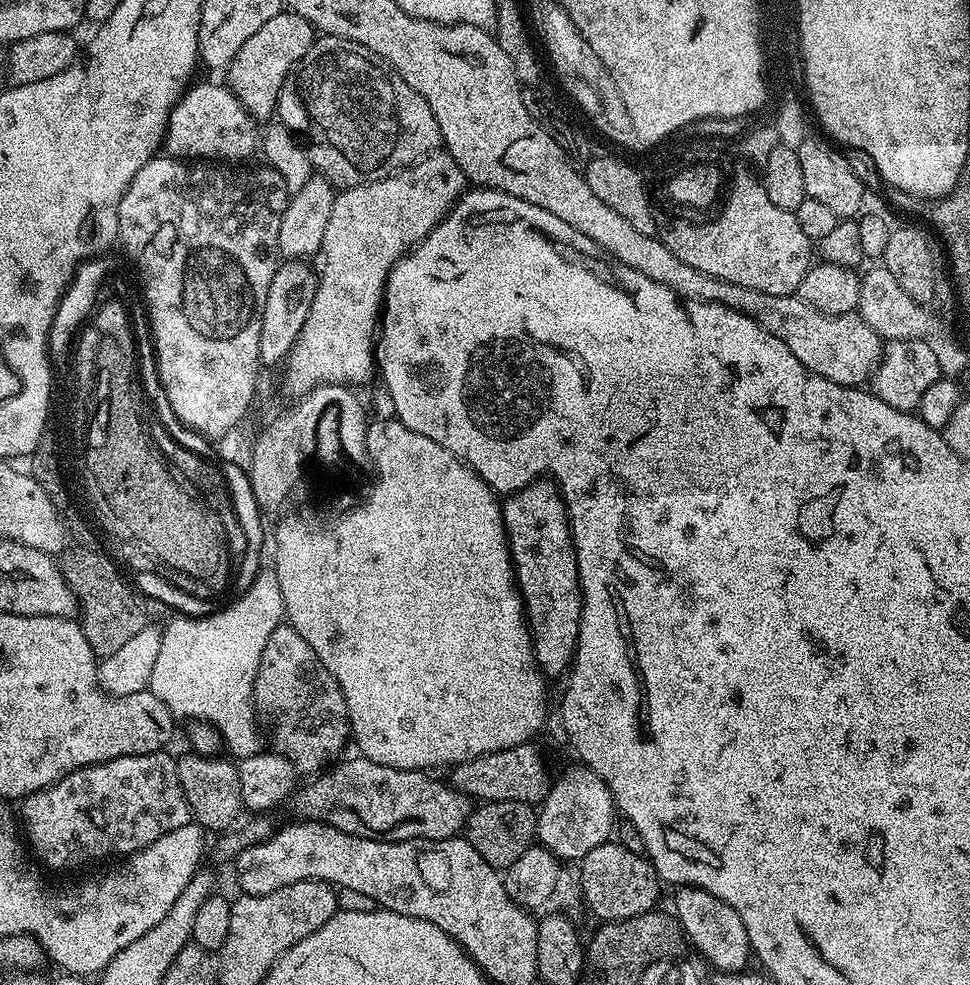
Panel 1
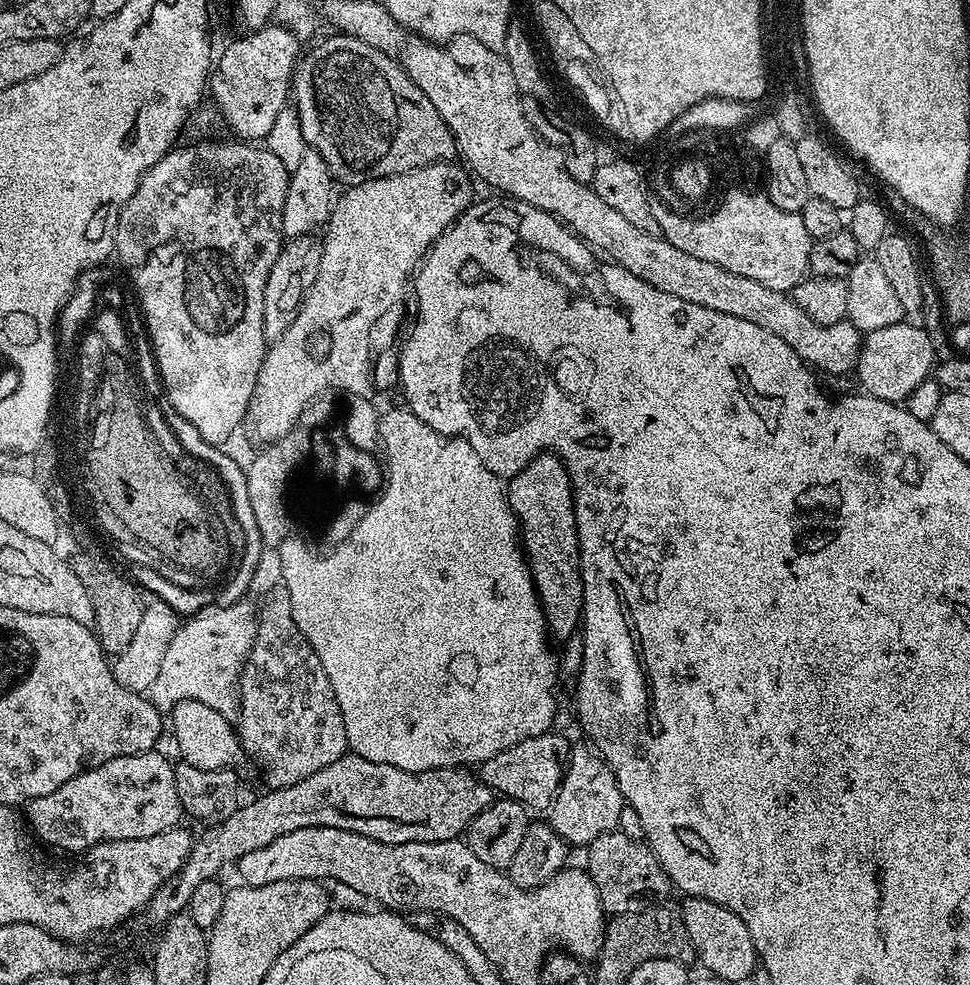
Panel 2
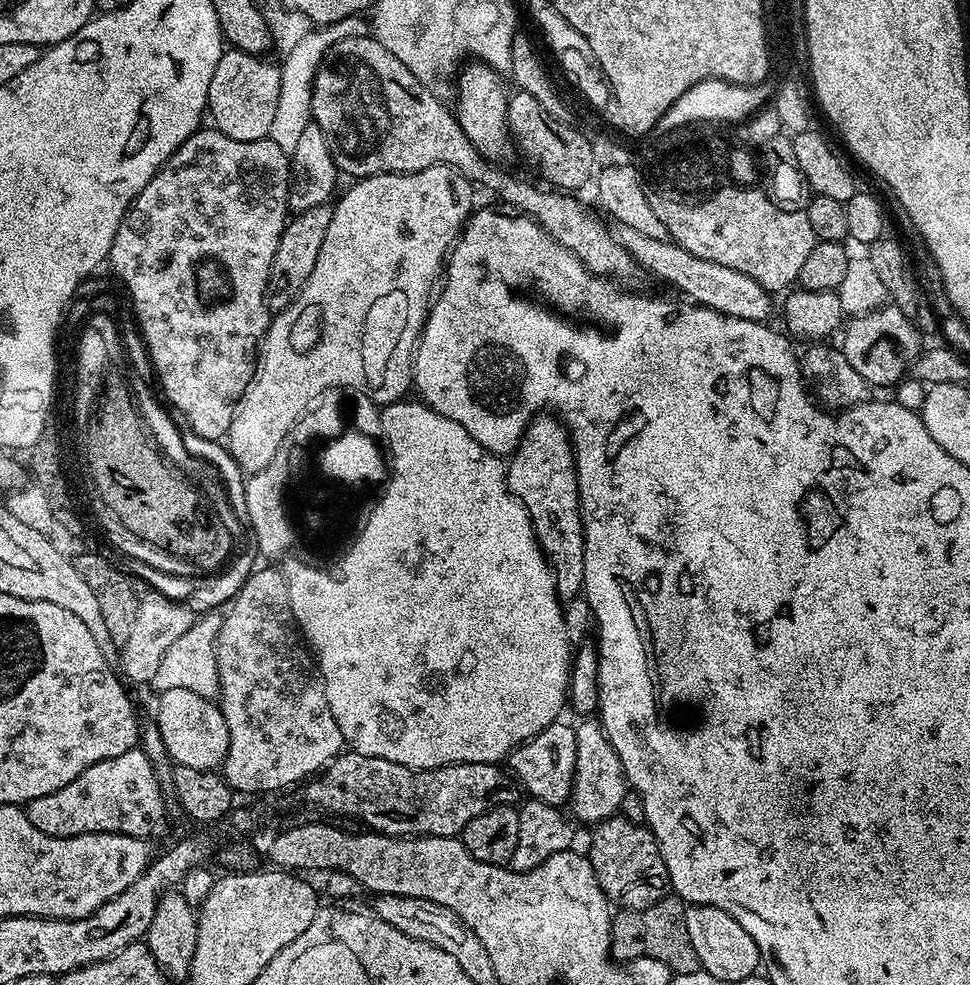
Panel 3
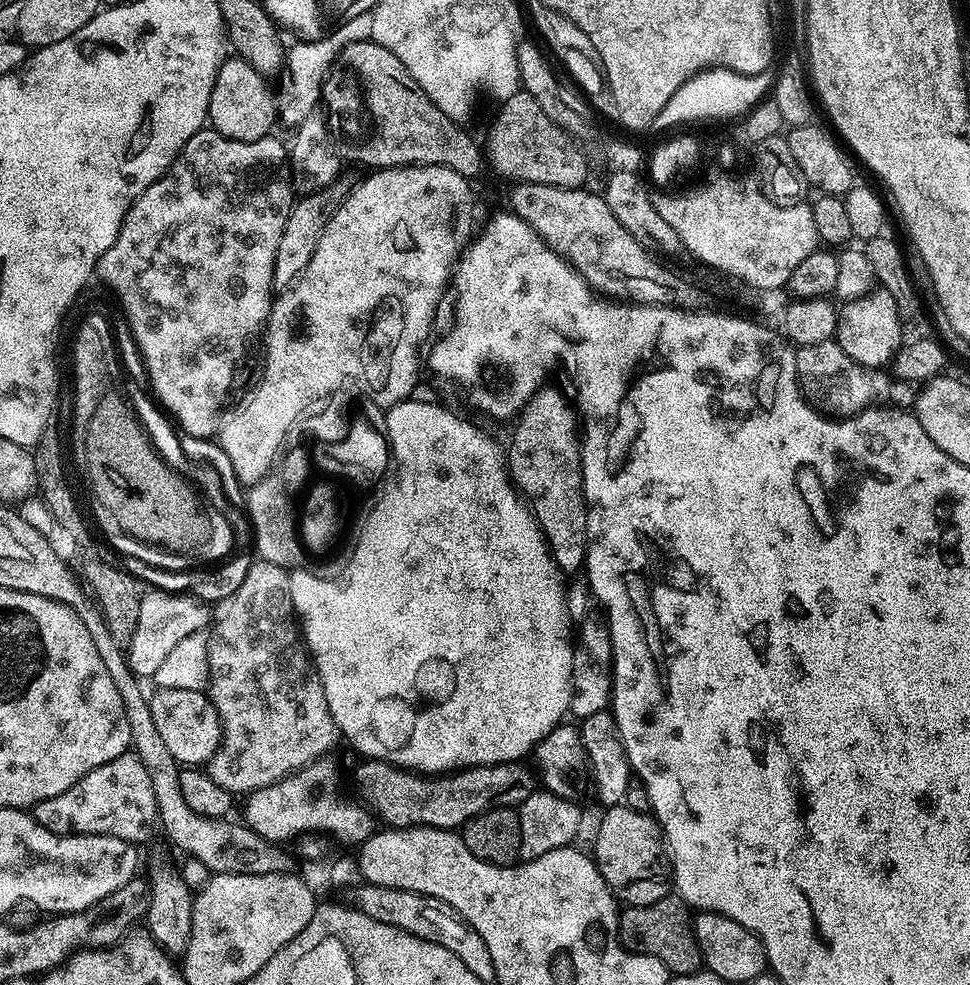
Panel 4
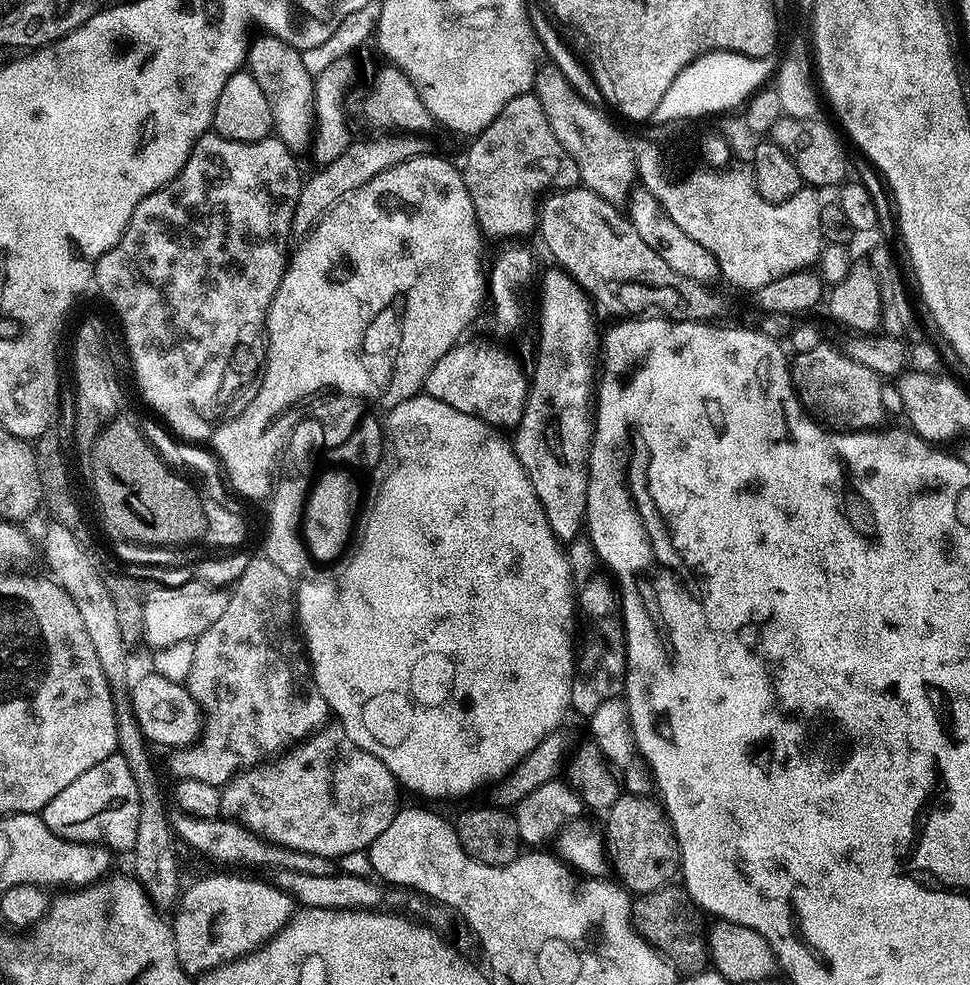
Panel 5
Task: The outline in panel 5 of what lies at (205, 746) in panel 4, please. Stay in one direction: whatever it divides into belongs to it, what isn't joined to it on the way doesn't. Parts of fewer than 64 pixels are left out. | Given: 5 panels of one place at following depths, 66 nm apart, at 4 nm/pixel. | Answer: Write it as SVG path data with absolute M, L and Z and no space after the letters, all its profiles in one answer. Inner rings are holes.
M155 674L144 676L133 683L130 697L136 721L145 739L153 745L165 744L168 750L179 750L199 741L202 735L202 713L196 699L188 693L187 687L176 678L162 678Z

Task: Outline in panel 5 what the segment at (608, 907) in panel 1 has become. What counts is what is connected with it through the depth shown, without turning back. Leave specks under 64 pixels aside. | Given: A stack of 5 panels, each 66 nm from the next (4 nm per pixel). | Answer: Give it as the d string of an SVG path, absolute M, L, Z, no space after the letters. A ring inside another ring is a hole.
M621 794L614 802L614 806L606 813L608 821L602 828L602 843L606 849L606 860L616 871L615 879L629 893L643 894L653 892L659 888L669 887L673 883L672 879L677 879L680 866L680 847L676 845L676 835L672 829L672 823L668 821L668 816L664 812L663 804L657 802L652 796L629 796Z

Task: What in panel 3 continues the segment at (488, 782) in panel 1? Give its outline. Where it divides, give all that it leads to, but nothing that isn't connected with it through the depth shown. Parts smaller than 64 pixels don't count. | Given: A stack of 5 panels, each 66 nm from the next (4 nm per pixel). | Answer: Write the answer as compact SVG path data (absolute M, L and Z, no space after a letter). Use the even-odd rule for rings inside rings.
M557 722L546 726L506 758L506 768L518 781L521 789L533 800L545 800L547 804L564 806L572 796L572 783L576 773L576 729L570 723Z

